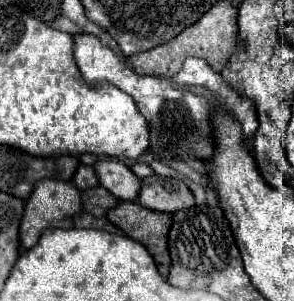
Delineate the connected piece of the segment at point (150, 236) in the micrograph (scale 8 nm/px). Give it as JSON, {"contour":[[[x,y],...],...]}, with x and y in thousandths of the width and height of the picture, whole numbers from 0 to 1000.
{"contour":[[[459,668],[405,674],[398,694],[371,701],[371,734],[425,767],[432,787],[486,807],[500,834],[520,847],[541,907],[554,920],[575,914],[582,860],[568,827],[568,781],[582,761],[582,714],[500,701]]]}

